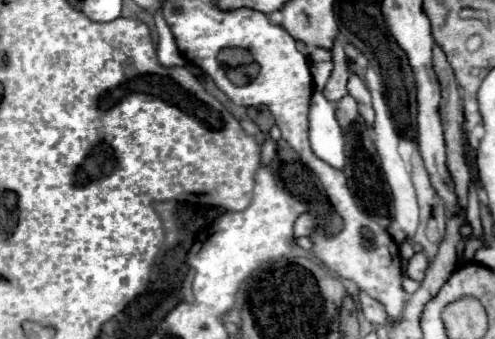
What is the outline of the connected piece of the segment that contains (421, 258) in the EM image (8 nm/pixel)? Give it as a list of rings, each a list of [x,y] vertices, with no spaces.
[[[416,253],[410,261],[408,261],[408,267],[406,267],[406,275],[414,281],[422,281],[424,277],[424,271],[426,271],[426,265],[428,265],[428,259],[424,253]]]

